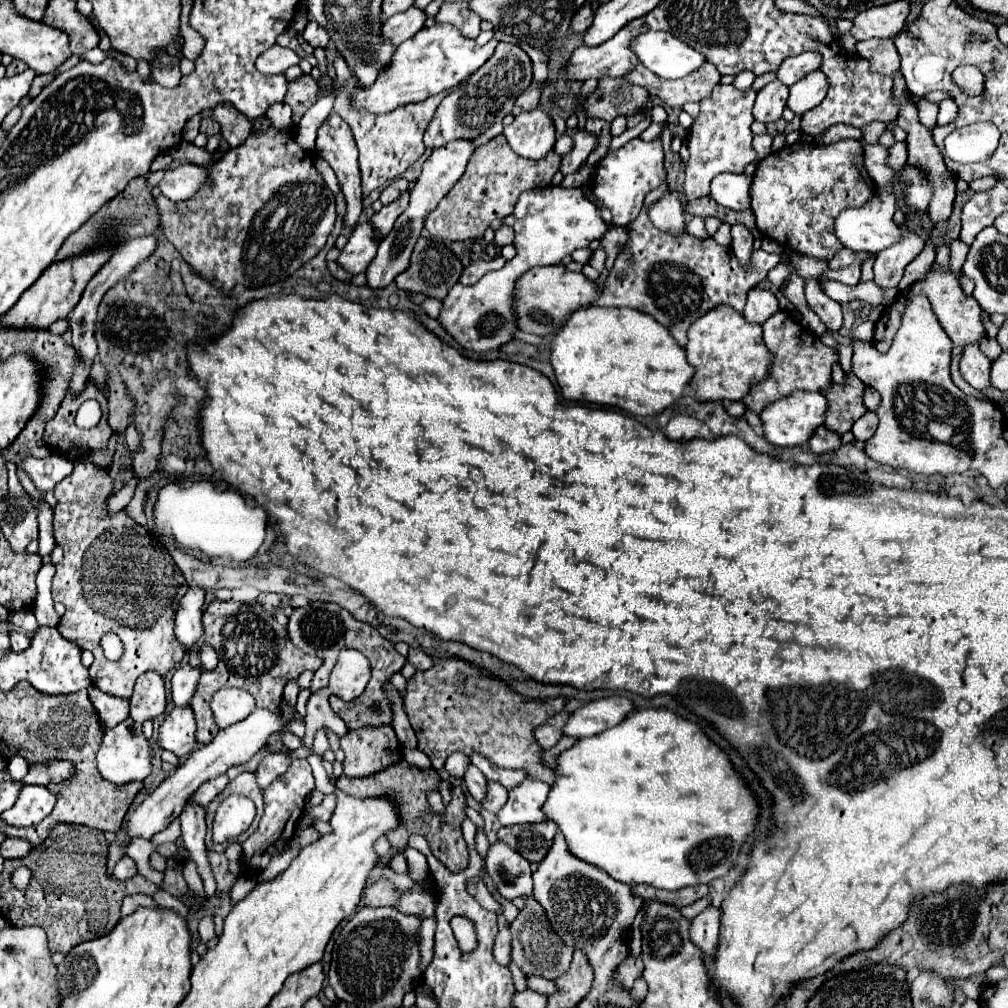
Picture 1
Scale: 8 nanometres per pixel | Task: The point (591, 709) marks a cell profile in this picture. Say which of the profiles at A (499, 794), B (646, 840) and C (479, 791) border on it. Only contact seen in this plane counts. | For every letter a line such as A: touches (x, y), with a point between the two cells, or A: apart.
A: apart
B: touches (609, 728)
C: apart

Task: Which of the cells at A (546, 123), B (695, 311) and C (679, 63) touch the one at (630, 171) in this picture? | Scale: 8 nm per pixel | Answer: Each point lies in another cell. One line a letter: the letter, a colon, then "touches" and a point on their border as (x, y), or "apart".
A: apart
B: touches (636, 217)
C: apart

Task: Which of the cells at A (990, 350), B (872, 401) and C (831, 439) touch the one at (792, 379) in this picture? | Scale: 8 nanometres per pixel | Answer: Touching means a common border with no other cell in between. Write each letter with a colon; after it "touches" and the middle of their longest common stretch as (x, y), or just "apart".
A: apart
B: apart
C: apart

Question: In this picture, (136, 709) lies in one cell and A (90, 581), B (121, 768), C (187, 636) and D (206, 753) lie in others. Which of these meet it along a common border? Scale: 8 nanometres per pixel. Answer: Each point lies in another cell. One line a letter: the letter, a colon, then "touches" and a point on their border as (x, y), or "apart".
A: touches (140, 675)
B: touches (135, 719)
C: apart
D: apart

